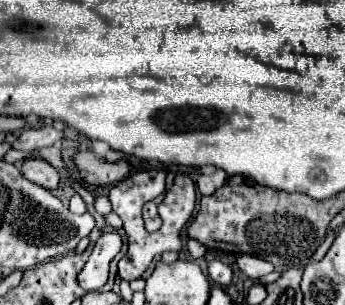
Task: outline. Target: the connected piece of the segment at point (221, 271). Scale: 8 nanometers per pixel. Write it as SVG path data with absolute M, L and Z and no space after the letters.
M213 260L208 263L208 277L210 280L213 280L215 284L219 286L227 286L231 282L231 274L233 270L225 264L221 264L219 260Z

